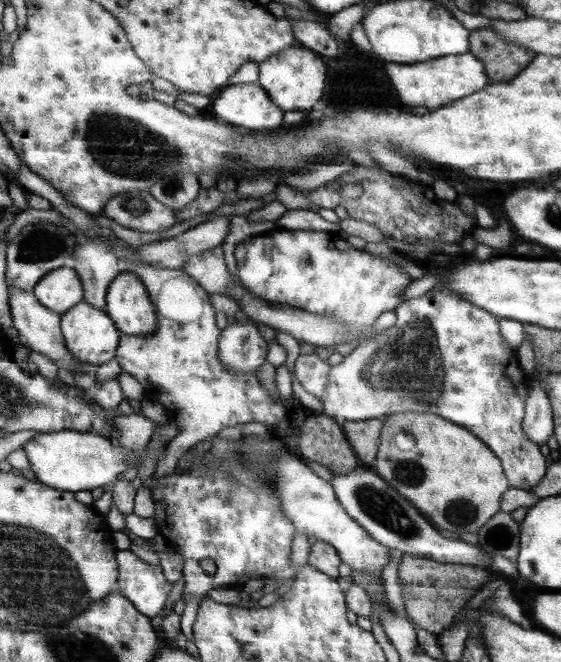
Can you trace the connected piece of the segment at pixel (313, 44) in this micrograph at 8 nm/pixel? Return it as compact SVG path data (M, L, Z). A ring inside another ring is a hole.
M289 18L293 24L293 33L297 37L297 44L318 52L319 55L334 58L338 55L341 45L320 23L304 20L303 18Z

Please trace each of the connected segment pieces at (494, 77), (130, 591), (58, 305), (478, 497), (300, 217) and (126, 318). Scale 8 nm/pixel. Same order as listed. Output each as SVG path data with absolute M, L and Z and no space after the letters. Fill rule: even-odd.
M489 27L470 33L470 53L485 65L489 84L512 80L538 55L533 49L510 44Z
M130 549L118 551L117 557L120 572L118 592L133 601L138 612L150 618L160 614L173 586L165 577L161 566L144 562Z
M71 265L50 271L35 293L46 308L60 316L84 300L84 286Z
M400 411L382 418L381 446L375 467L380 475L417 509L421 509L440 529L456 532L478 532L494 514L501 511L501 496L509 490L509 479L497 454L469 429L446 420L430 411ZM398 434L406 434L414 440L414 446L402 450L398 446Z
M290 210L286 211L277 221L276 229L296 229L340 232L340 222L329 222L320 217L317 211L311 210Z
M120 273L110 284L105 298L106 314L127 336L150 335L156 331L156 306L141 277Z

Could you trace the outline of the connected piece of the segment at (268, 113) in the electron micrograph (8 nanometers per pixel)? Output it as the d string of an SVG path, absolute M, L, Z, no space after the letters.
M235 84L221 88L210 102L211 114L222 122L246 130L274 130L284 120L284 110L274 104L273 99L260 84Z

